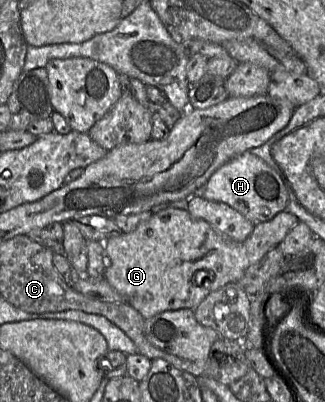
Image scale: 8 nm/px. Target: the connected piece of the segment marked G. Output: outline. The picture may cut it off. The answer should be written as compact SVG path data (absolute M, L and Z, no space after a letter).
M166 208L152 214L132 232L108 238L104 242L104 278L145 320L164 311L194 310L210 293L228 283L238 283L246 270L277 247L298 222L294 214L281 211L271 220L254 225L246 240L233 242L221 236L206 221L192 217L187 210Z

